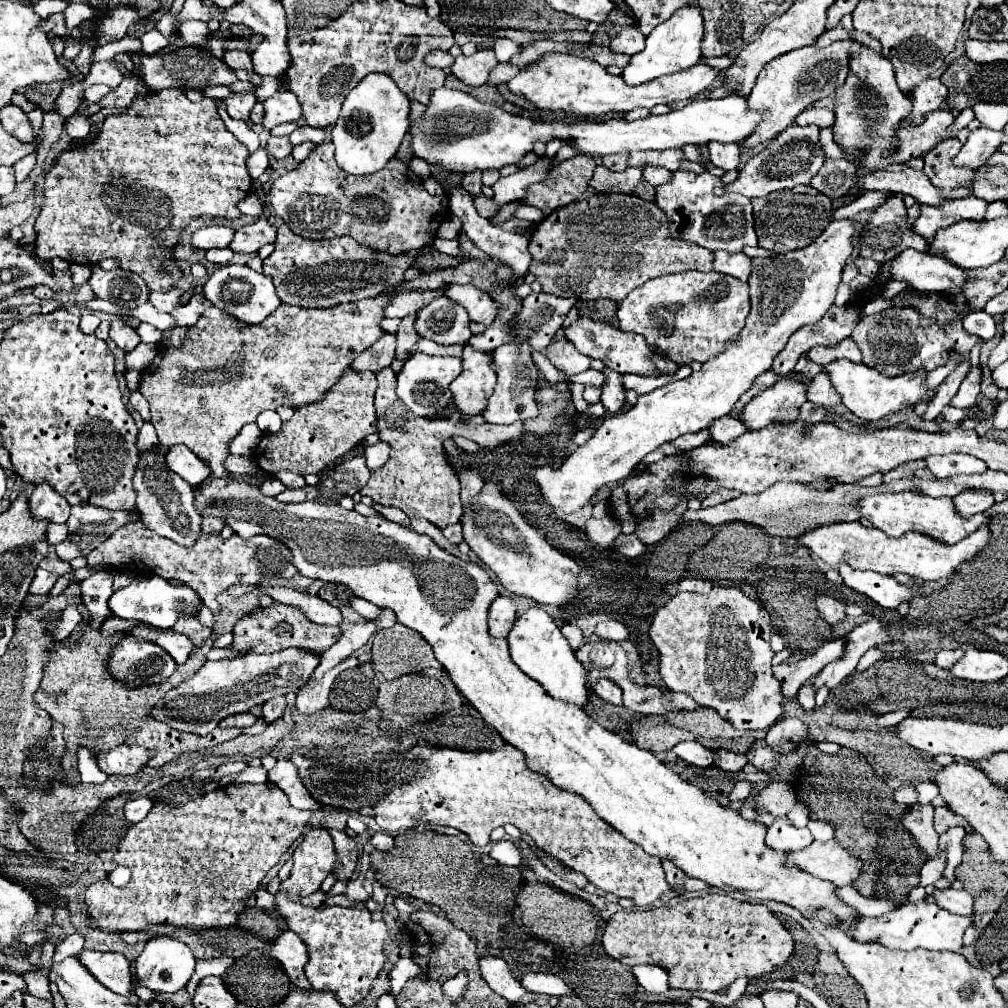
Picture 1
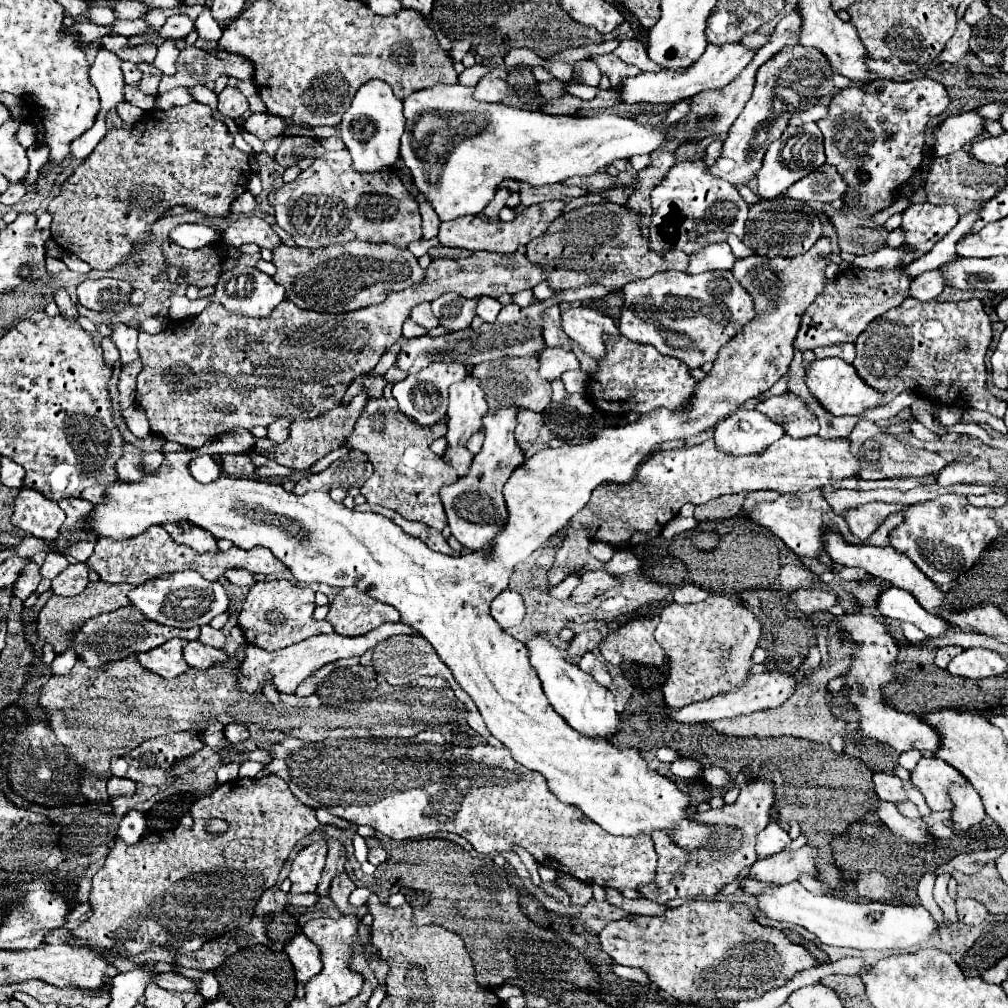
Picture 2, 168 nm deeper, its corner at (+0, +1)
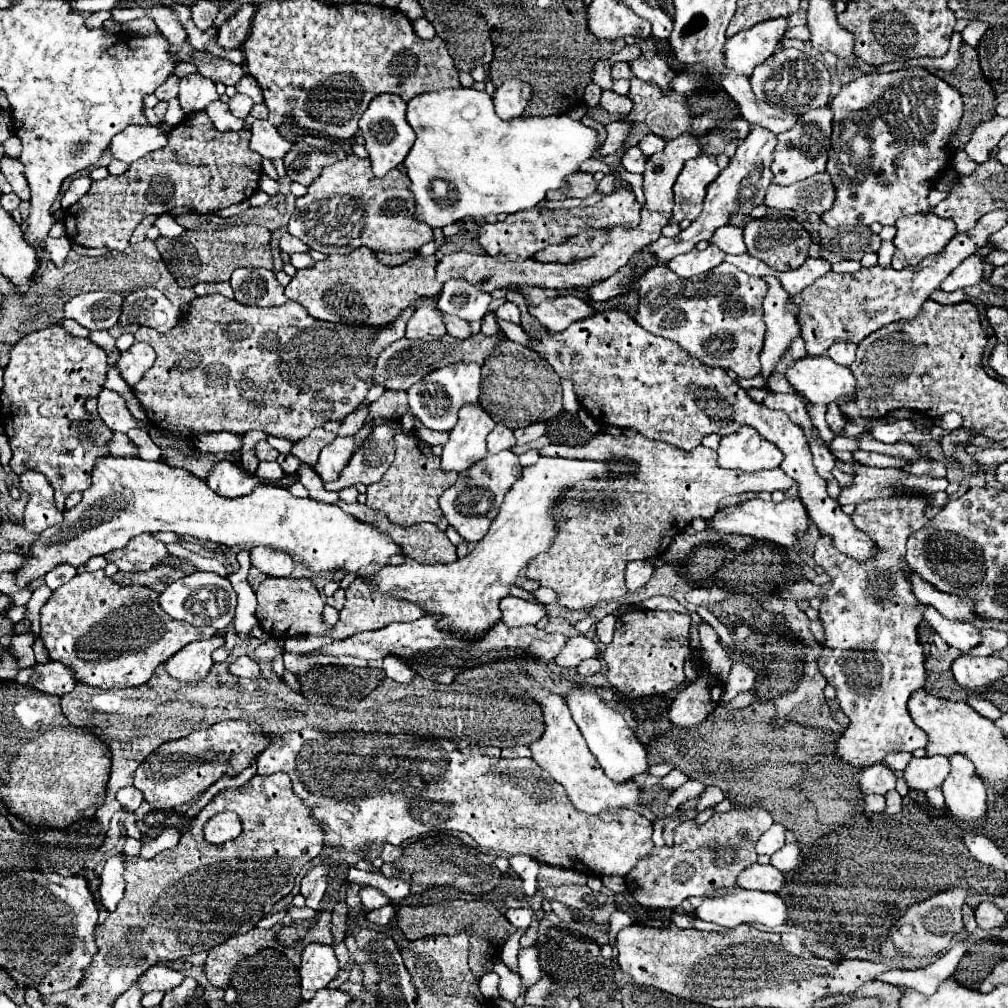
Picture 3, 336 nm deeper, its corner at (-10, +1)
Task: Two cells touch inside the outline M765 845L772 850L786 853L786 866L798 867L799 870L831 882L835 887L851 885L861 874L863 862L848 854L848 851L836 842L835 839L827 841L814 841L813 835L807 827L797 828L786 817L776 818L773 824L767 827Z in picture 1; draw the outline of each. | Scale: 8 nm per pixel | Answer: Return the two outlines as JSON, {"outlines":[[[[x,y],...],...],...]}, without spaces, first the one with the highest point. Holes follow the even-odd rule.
{"outlines":[[[[786,817],[776,818],[767,827],[765,845],[772,850],[784,853],[801,850],[814,841],[813,835],[807,827],[797,828]]],[[[831,839],[813,841],[801,850],[787,852],[786,866],[798,867],[819,880],[843,887],[851,885],[860,876],[863,862]]]]}

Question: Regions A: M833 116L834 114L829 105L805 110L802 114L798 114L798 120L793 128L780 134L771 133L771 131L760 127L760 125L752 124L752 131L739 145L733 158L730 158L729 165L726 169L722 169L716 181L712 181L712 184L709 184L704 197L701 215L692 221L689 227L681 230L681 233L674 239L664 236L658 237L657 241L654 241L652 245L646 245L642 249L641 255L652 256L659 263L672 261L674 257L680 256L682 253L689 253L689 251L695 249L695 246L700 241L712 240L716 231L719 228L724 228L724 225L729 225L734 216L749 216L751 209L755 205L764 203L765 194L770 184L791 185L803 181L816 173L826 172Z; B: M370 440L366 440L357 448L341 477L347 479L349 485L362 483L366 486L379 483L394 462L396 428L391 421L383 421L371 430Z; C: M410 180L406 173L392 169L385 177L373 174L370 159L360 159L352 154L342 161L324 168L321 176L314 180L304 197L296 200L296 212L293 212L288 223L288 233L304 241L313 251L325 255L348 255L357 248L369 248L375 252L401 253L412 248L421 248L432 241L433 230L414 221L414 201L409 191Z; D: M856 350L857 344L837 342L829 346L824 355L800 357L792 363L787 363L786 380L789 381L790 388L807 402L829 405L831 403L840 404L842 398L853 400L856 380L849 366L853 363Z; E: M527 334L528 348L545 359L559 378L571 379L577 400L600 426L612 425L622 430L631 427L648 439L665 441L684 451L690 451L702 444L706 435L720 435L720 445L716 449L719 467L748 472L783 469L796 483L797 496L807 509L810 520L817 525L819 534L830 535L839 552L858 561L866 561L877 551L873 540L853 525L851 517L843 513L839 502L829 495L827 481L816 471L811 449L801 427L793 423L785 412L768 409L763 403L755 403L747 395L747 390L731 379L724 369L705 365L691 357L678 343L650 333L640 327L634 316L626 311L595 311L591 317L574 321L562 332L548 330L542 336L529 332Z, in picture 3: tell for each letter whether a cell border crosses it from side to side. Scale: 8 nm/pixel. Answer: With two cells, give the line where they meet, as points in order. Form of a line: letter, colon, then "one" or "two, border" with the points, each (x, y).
A: two, border (776, 134), (776, 145), (771, 153), (769, 162), (772, 172), (772, 183)
B: one
C: one
D: two, border (825, 355), (828, 355), (839, 364), (848, 367)
E: two, border (721, 436), (737, 430), (743, 424), (752, 426), (781, 451), (783, 459), (780, 467)

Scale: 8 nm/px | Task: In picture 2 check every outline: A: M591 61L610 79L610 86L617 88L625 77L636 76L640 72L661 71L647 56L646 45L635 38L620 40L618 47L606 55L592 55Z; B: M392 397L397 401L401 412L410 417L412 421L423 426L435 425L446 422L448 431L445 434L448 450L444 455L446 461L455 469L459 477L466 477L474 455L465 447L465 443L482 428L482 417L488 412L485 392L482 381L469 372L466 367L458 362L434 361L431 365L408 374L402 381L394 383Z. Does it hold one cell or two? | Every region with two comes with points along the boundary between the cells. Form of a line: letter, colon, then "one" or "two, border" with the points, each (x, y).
A: two, border (611, 52), (620, 60), (633, 64), (638, 70)
B: two, border (468, 371), (462, 379), (455, 381), (448, 387), (445, 420)

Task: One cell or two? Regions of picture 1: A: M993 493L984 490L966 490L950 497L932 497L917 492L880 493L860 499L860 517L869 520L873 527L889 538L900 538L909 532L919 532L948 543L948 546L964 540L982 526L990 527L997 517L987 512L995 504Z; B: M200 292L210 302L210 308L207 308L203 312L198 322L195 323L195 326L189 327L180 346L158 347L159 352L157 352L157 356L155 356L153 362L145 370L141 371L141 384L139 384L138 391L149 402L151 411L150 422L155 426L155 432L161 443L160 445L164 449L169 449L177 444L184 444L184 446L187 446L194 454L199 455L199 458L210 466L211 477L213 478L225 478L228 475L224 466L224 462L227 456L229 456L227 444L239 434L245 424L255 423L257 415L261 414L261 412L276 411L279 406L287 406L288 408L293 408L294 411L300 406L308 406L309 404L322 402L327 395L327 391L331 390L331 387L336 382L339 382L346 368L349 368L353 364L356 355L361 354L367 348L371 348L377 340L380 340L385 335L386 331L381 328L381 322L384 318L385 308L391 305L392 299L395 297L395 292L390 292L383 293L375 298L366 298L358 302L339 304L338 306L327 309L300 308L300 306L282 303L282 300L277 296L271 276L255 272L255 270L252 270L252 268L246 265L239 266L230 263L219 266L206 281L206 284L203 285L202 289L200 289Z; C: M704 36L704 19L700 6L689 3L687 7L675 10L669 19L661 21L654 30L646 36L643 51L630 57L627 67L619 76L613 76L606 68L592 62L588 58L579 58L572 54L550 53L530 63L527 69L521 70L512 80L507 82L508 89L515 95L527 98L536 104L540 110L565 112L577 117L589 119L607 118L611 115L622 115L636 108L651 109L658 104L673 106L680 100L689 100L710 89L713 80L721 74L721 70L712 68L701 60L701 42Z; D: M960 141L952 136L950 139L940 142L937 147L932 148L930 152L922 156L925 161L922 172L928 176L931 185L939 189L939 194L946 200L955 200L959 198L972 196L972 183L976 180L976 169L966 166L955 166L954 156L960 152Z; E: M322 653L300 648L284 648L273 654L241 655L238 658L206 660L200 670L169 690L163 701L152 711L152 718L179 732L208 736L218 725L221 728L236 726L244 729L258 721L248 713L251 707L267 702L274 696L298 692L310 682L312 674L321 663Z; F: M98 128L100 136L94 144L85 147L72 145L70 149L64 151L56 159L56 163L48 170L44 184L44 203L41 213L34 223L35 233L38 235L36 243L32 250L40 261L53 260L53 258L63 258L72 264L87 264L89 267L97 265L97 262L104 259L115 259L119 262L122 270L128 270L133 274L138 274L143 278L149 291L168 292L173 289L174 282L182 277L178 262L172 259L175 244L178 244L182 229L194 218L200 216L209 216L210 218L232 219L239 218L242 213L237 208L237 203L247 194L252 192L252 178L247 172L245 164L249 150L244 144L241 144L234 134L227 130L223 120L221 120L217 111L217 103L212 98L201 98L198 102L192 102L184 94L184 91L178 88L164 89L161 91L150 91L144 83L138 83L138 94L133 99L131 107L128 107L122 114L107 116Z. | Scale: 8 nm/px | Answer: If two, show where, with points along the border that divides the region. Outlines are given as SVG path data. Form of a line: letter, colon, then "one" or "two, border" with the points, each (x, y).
A: two, border (953, 498), (954, 508), (964, 516), (979, 512), (986, 513)
B: two, border (281, 302), (263, 321), (256, 324), (242, 323), (236, 317), (215, 305), (210, 305)
C: two, border (700, 60), (685, 69), (665, 74), (638, 85), (629, 85), (621, 75)
D: one
E: two, border (247, 712), (242, 711), (227, 715), (217, 724)
F: one

